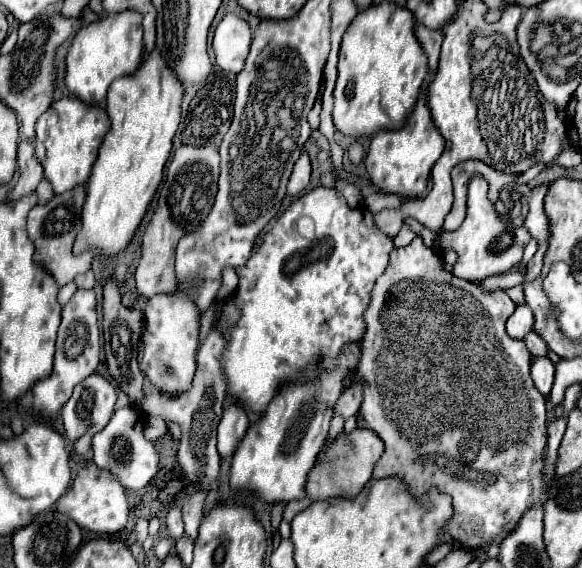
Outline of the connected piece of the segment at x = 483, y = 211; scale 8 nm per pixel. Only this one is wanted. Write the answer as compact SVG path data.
M475 176L469 184L467 194L467 218L455 232L441 232L439 234L441 246L447 246L457 252L459 260L453 266L453 274L465 278L469 282L481 282L489 276L499 276L513 270L523 256L523 248L529 240L529 232L523 226L507 228L507 222L499 218L499 212L487 198L487 182L483 176Z

